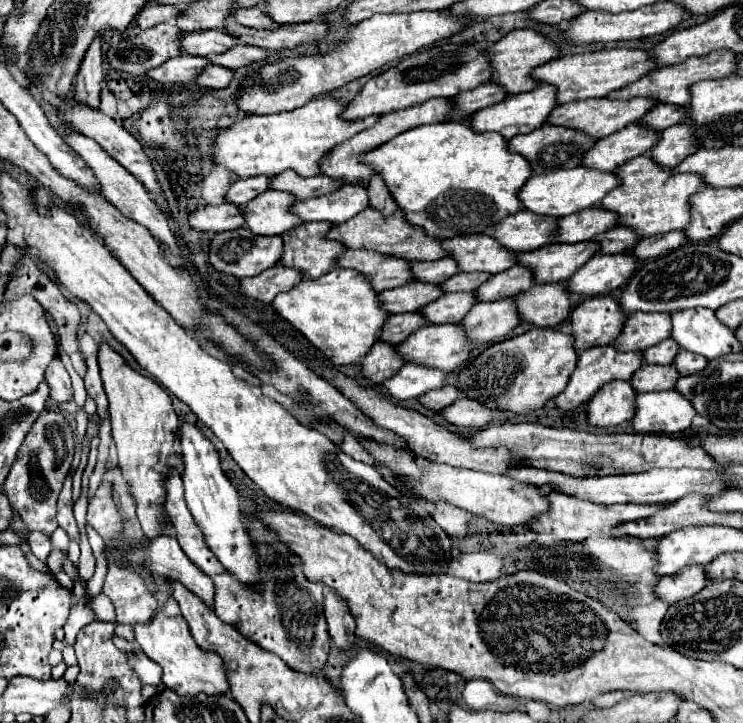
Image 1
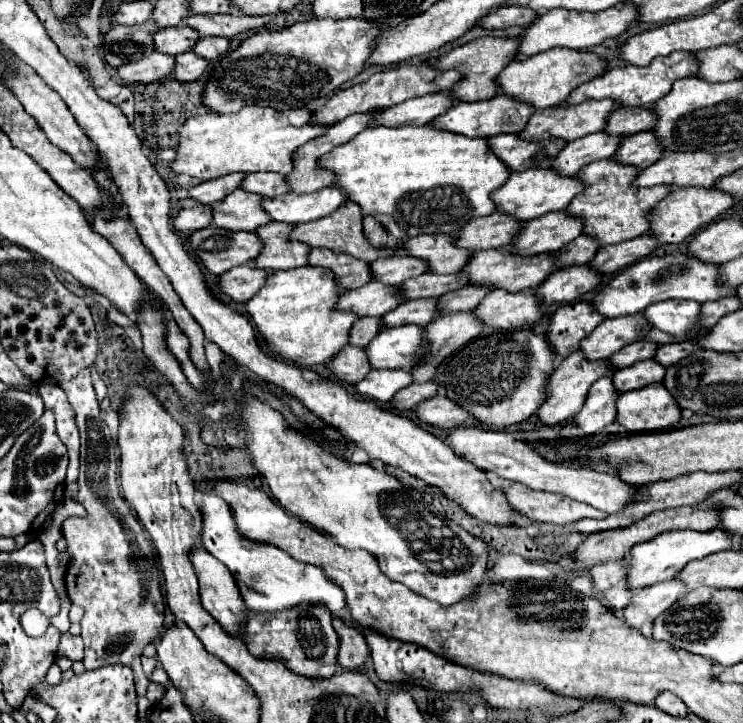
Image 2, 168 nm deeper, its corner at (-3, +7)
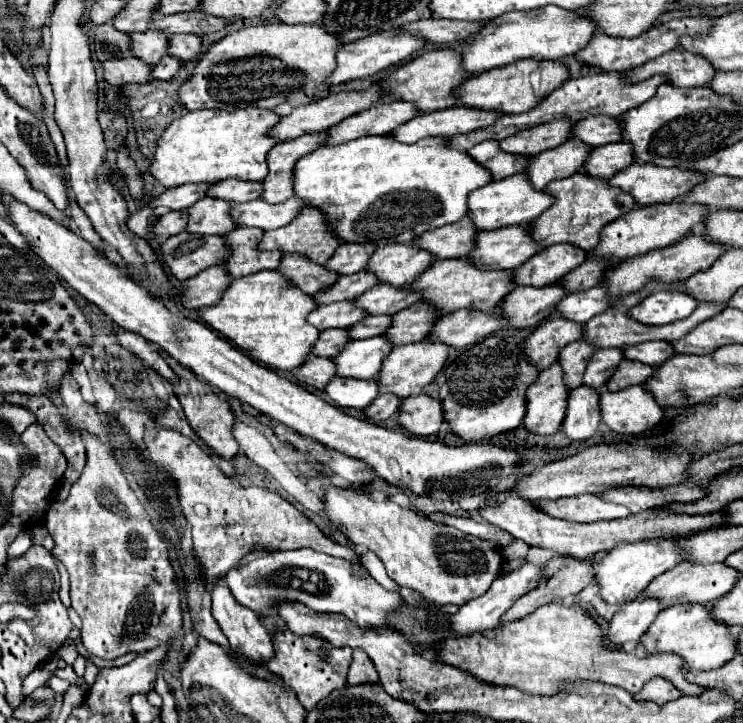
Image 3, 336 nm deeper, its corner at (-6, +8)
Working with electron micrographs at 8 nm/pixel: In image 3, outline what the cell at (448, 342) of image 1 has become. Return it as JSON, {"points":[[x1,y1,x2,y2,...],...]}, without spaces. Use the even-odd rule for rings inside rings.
{"points":[[384,336,348,342,336,356,336,376,372,380,376,378,382,360,392,350,392,344]]}

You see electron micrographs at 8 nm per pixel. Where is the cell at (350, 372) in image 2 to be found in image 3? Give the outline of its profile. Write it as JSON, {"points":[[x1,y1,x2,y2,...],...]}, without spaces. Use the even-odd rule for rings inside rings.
{"points":[[308,358,296,372,296,378,298,382,302,384,308,384,308,386,314,386,318,390,322,390,330,378,334,378,334,362,332,358]]}

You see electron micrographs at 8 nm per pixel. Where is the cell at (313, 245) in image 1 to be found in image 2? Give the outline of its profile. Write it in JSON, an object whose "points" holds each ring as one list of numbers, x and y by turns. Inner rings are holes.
{"points":[[271,221,265,227,259,227,257,233,261,233,261,239,265,239,265,251,261,251,261,257,255,261,261,269,293,269,309,265,309,253,311,247,301,241,291,241,289,235,297,225]]}

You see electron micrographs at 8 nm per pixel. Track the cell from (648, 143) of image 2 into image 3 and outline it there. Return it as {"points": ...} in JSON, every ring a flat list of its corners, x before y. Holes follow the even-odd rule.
{"points":[[616,142,616,144,604,144,588,158,584,160,584,166,580,168,582,174,594,176,594,178,612,178,618,170,632,164,632,150,628,150,628,142]]}

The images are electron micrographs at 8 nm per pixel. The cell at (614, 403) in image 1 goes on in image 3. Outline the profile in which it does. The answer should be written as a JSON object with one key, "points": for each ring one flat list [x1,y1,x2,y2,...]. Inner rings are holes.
{"points":[[578,386,568,394,568,404,566,404,566,416,562,430,570,440,584,442,588,440,600,424,600,400,598,392,594,392,588,386]]}

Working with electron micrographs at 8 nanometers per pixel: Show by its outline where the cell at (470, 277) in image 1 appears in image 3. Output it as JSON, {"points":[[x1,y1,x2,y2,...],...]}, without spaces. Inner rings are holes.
{"points":[[374,286,354,302,368,316,380,316,380,314,394,314,404,310,406,306,412,306,414,302,418,302,416,294,418,292,408,292,404,288]]}

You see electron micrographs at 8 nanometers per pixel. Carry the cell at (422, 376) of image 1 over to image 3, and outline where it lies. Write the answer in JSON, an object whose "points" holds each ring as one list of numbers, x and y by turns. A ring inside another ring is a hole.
{"points":[[332,378,324,392,330,396,330,400,340,408,356,408,362,410,372,402,376,392,376,380,346,380,346,378]]}

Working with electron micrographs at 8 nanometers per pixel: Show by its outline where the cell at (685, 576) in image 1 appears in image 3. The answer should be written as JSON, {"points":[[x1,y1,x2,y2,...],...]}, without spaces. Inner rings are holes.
{"points":[[636,598,634,602,624,604,610,620,606,638,614,648,630,646,640,640,640,634,648,630,656,614,662,610,660,602,650,598]]}

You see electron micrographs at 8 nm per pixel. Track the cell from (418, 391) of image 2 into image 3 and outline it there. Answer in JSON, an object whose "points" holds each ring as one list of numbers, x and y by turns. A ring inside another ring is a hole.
{"points":[[380,394,376,396,376,400,372,400,366,408,364,408,364,414,366,418,374,420,374,422,382,422,382,420,388,420,392,414,396,414,396,410,400,408,400,398,392,396,392,394]]}

